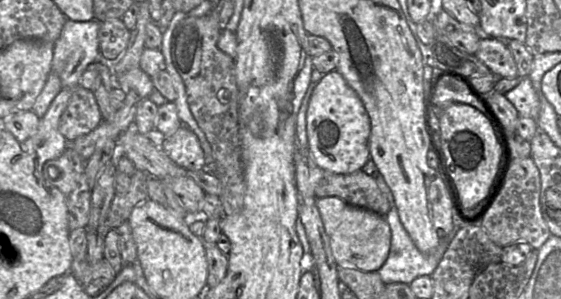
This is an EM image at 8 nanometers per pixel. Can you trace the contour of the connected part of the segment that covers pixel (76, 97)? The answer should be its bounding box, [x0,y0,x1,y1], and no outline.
[59,86,102,142]

